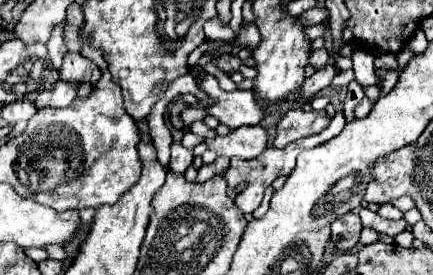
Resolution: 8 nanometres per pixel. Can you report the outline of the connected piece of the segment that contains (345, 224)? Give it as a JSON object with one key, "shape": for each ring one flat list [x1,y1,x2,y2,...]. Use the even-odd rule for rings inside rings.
{"shape":[[346,213,332,223,332,241,340,251,350,251,360,241,360,217,354,213]]}

